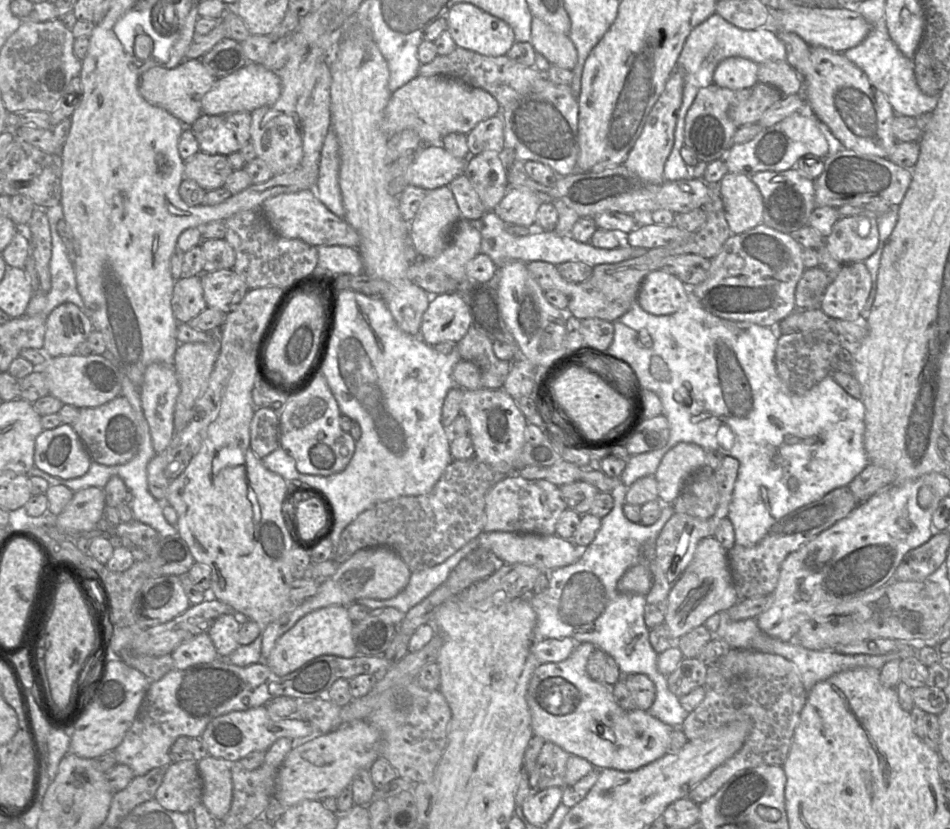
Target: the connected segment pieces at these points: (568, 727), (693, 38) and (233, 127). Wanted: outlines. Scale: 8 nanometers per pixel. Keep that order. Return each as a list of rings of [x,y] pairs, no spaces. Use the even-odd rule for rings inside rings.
[[[589,642],[578,643],[567,659],[537,666],[527,691],[533,733],[586,759],[596,769],[638,770],[667,754],[674,727],[647,711],[626,711],[618,706],[612,687],[593,680],[587,673],[588,658],[595,648]]]
[[[715,12],[690,32],[679,56],[678,69],[684,77],[682,104],[686,105],[688,111],[698,91],[713,83],[716,67],[726,58],[743,57],[760,64],[786,61],[786,55],[784,43],[771,26],[744,30],[729,23]]]
[[[246,111],[229,112],[219,115],[202,114],[191,126],[185,126],[185,128],[191,129],[199,143],[201,152],[211,155],[230,155],[239,151],[250,142],[251,120],[251,113]]]

